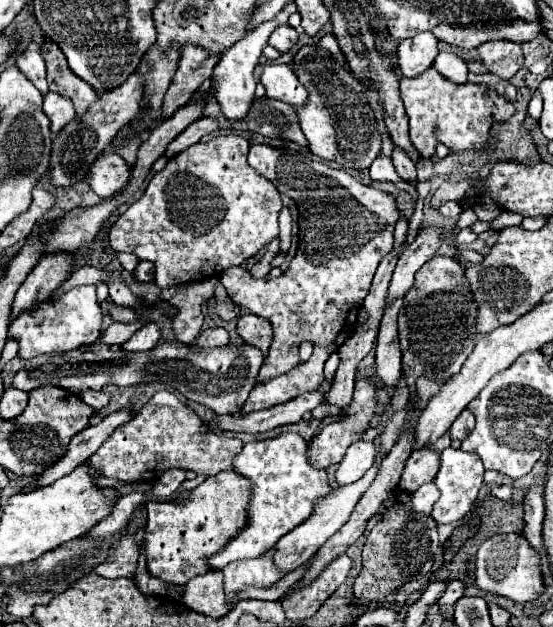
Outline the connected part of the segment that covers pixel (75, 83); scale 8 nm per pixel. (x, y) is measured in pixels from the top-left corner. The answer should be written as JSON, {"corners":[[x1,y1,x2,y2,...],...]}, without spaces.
{"corners":[[45,42,41,46,41,56,47,64,47,82,49,90,57,92,61,96,67,96,73,100,77,116,85,114,89,104,99,96,99,92,93,92,89,84,85,84,81,78,77,78,65,60,65,54,55,42]]}

